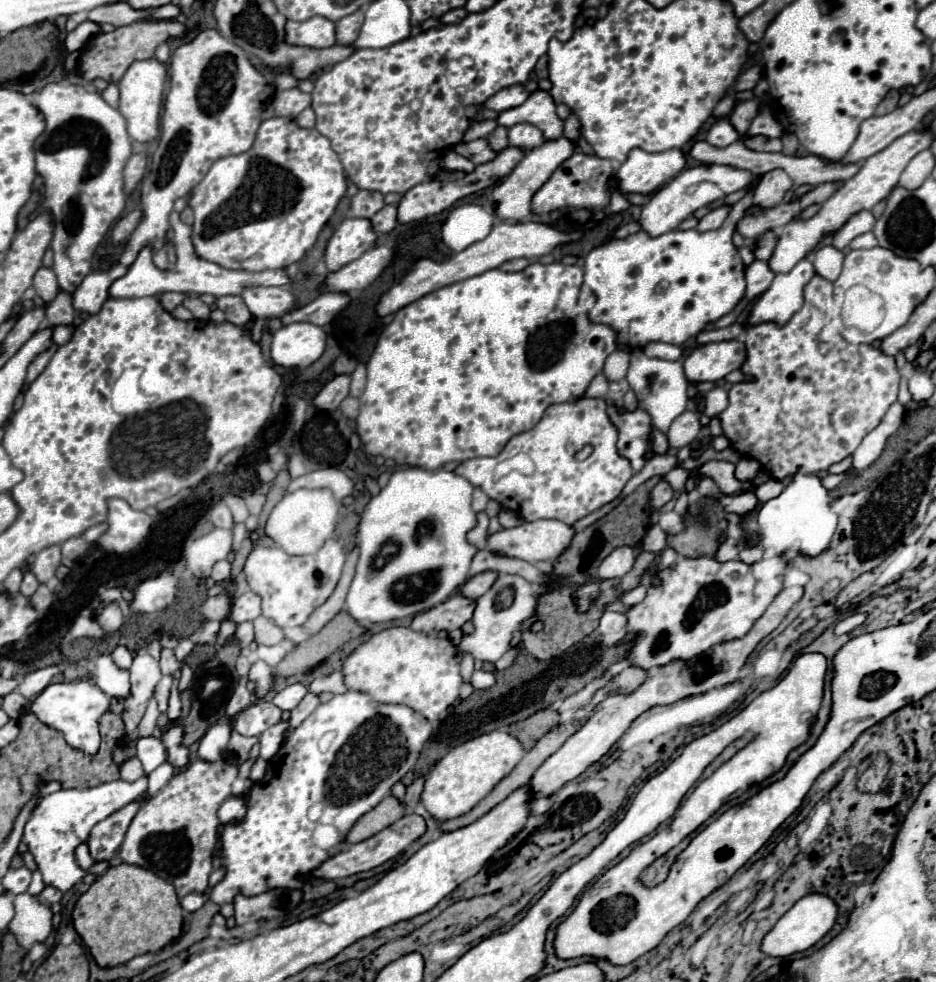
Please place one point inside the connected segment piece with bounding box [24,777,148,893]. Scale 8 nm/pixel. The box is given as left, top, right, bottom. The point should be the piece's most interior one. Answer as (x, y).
(62, 820)

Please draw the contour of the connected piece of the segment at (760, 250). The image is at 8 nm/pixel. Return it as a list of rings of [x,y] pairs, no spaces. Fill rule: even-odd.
[[[766,231],[764,235],[760,235],[756,239],[756,259],[764,259],[768,261],[768,257],[772,257],[772,249],[776,247],[776,233],[774,231]]]

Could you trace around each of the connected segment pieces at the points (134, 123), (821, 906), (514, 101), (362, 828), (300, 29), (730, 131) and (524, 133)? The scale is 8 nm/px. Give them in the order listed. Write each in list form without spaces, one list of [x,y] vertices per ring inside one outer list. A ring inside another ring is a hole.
[[[156,57],[144,59],[144,61],[134,61],[124,77],[118,81],[120,89],[120,113],[124,115],[128,123],[128,133],[132,139],[140,143],[154,141],[158,137],[160,129],[160,109],[162,109],[162,97],[164,97],[164,87],[166,87],[166,65],[160,63]]]
[[[808,893],[800,901],[796,901],[768,931],[768,935],[762,941],[762,953],[770,957],[788,957],[794,953],[802,953],[810,949],[814,943],[818,943],[832,929],[836,917],[838,917],[838,905],[828,895]]]
[[[510,85],[508,89],[502,89],[500,93],[492,95],[488,101],[486,101],[486,107],[488,109],[494,109],[494,111],[506,111],[506,109],[512,109],[512,107],[518,107],[522,105],[526,99],[528,99],[528,91],[524,85]]]
[[[394,795],[384,797],[378,807],[374,807],[364,817],[360,817],[358,823],[350,829],[348,843],[360,843],[360,841],[376,835],[378,831],[386,829],[388,825],[392,825],[394,821],[404,817],[404,811],[406,811],[404,803],[398,801]]]
[[[312,17],[308,21],[288,21],[286,23],[286,41],[306,47],[332,47],[336,43],[334,23],[324,17]]]
[[[718,119],[718,121],[712,125],[712,129],[708,131],[706,141],[708,141],[710,145],[722,149],[722,147],[728,147],[728,145],[732,145],[734,141],[738,141],[738,133],[736,133],[736,129],[732,127],[732,123],[730,123],[728,119]]]
[[[518,123],[508,130],[509,146],[518,147],[522,151],[532,151],[544,143],[544,135],[536,125]]]

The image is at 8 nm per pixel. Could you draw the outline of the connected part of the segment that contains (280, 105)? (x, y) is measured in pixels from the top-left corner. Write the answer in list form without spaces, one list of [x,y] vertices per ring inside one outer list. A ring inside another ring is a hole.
[[[292,87],[286,91],[276,91],[272,107],[278,117],[294,119],[300,111],[310,107],[310,101],[312,101],[312,97],[308,93],[302,93],[298,87]]]

